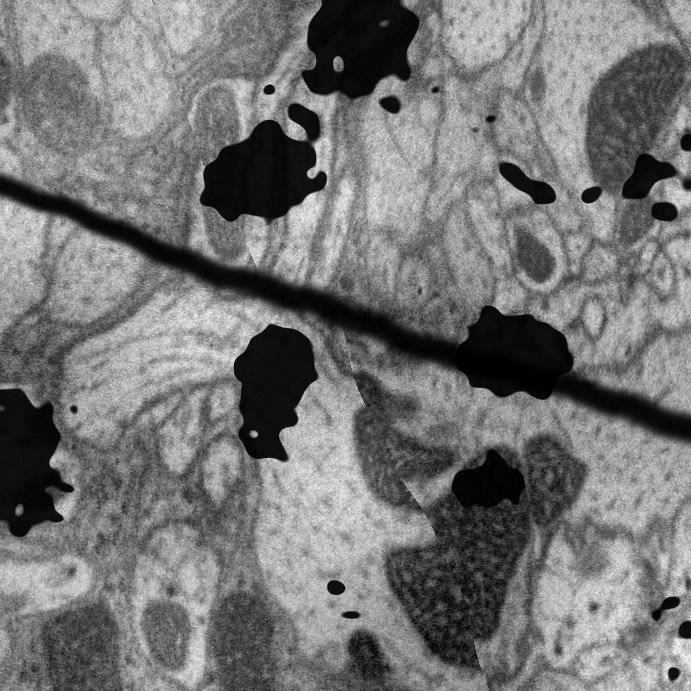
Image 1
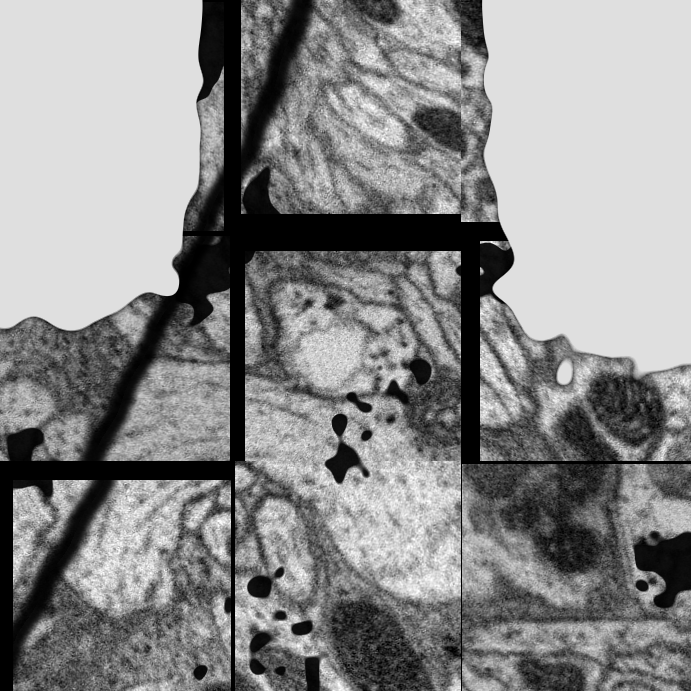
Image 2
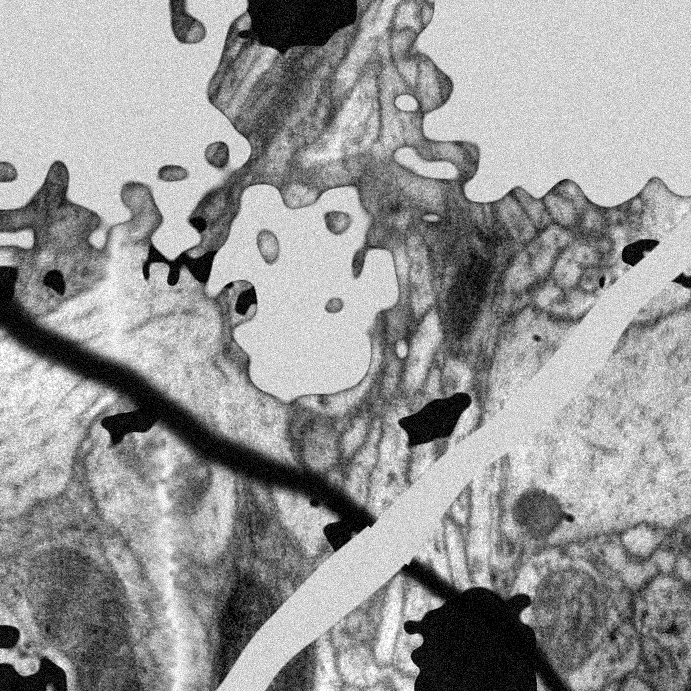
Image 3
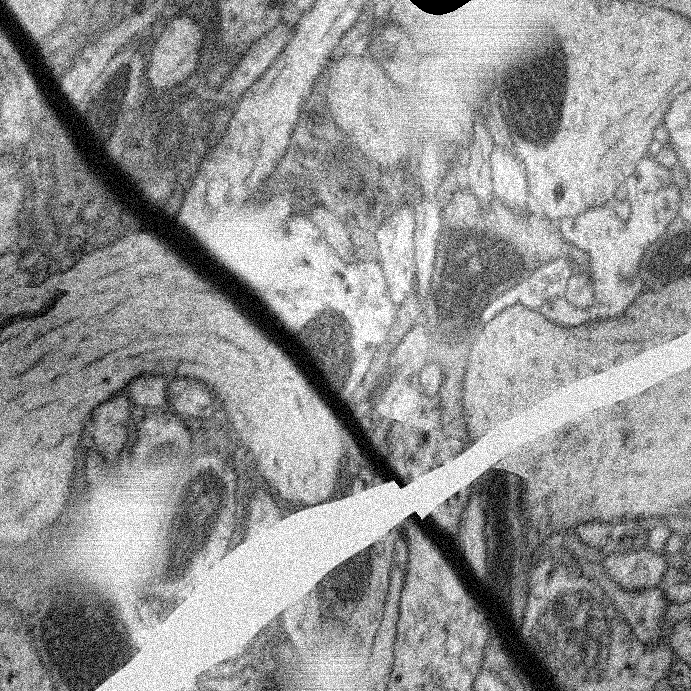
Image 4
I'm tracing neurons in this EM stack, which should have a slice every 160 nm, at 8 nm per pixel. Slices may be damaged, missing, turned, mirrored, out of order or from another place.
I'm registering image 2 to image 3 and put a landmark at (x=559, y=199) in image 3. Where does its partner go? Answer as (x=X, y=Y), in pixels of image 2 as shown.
(x=468, y=92)

